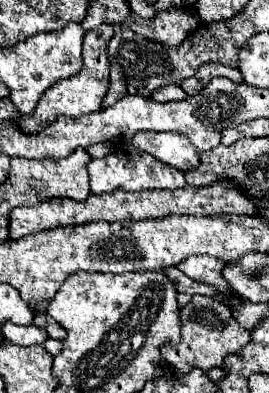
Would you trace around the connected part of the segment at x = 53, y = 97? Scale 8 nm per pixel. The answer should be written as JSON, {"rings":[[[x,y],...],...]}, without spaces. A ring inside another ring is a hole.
{"rings":[[[101,25],[93,31],[87,31],[83,37],[83,69],[81,73],[77,73],[75,77],[57,81],[51,89],[47,89],[47,93],[39,99],[35,111],[27,117],[27,115],[19,115],[19,123],[23,127],[23,131],[27,133],[39,133],[41,129],[49,127],[59,115],[65,117],[81,117],[81,115],[89,115],[93,111],[103,109],[101,101],[105,99],[105,93],[109,89],[109,59],[107,59],[107,47],[109,41],[113,37],[113,27],[111,25]]]}

